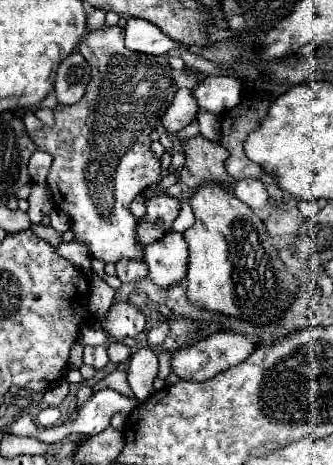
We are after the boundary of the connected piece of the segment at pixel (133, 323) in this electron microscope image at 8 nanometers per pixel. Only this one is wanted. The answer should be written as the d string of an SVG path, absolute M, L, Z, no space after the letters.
M117 303L109 309L101 327L113 337L137 337L145 329L145 315L133 303Z

